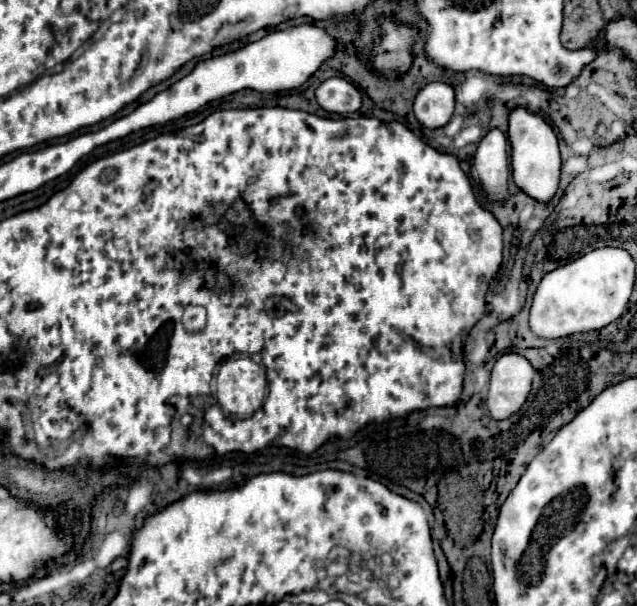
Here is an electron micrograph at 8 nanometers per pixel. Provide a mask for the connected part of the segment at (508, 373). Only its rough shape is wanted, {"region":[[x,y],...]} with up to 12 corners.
{"region":[[529,360],[495,362],[487,396],[495,420],[509,418],[531,392]]}

